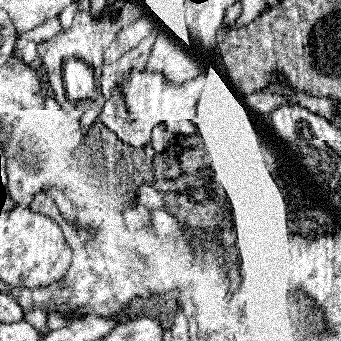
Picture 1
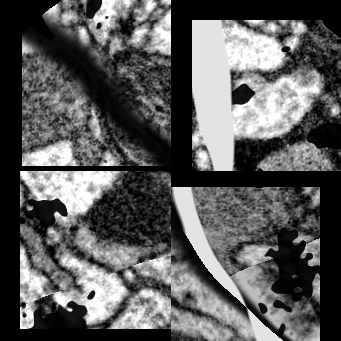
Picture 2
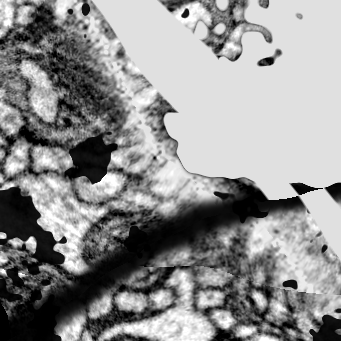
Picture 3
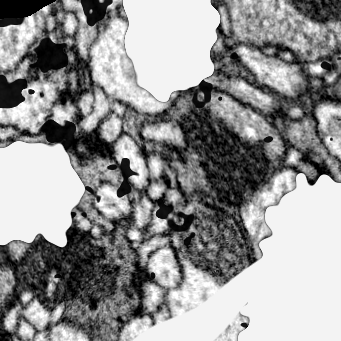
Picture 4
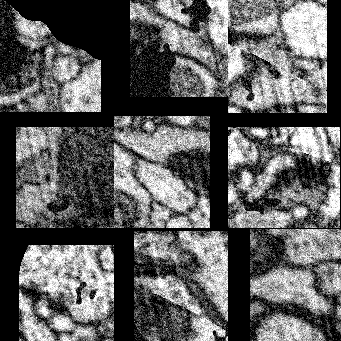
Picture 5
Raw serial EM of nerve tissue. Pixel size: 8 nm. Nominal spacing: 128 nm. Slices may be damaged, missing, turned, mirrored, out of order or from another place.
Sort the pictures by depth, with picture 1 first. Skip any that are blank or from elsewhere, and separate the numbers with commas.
1, 2, 4, 3, 5

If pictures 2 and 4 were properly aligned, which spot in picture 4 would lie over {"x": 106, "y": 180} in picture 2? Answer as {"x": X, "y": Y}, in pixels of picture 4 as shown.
{"x": 258, "y": 214}

